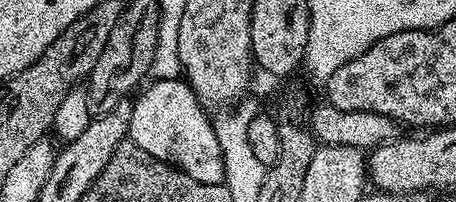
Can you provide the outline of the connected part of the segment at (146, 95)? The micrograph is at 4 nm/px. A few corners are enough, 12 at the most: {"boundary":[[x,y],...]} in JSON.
{"boundary":[[183,79],[132,104],[127,139],[207,184],[225,183],[205,105]]}

